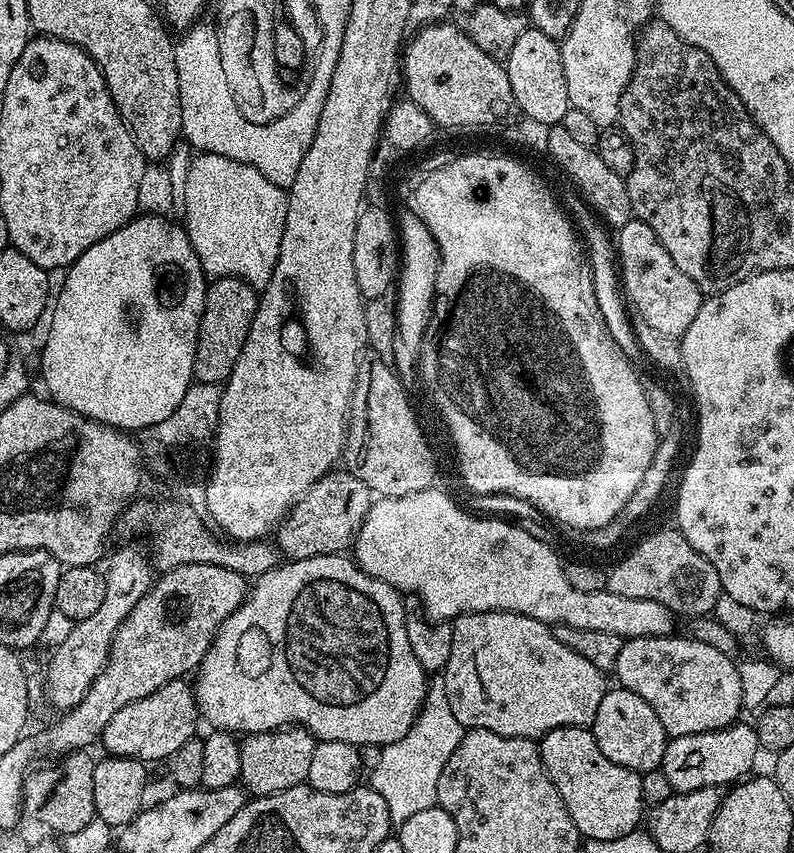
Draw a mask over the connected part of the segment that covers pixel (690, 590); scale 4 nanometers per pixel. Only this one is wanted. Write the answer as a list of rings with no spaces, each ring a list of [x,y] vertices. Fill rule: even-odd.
[[[675,527],[652,532],[625,560],[607,569],[607,591],[622,594],[622,598],[646,598],[662,602],[677,617],[707,616],[715,609],[722,594],[718,570]]]

